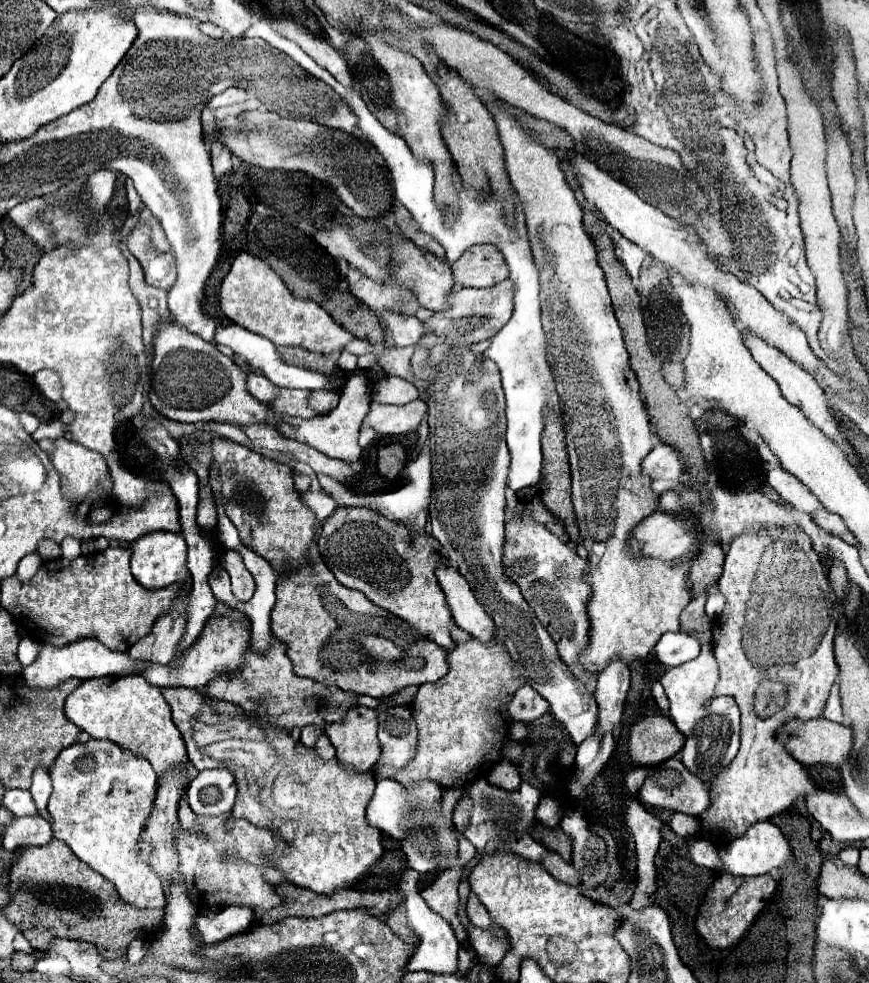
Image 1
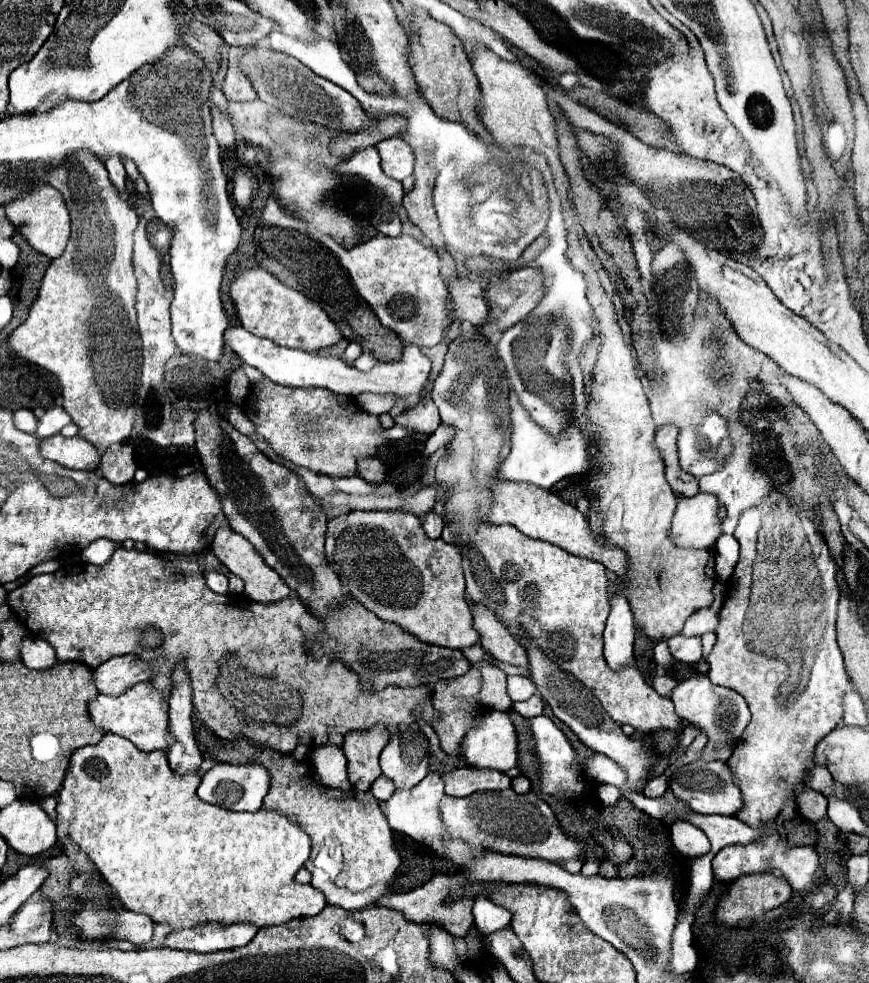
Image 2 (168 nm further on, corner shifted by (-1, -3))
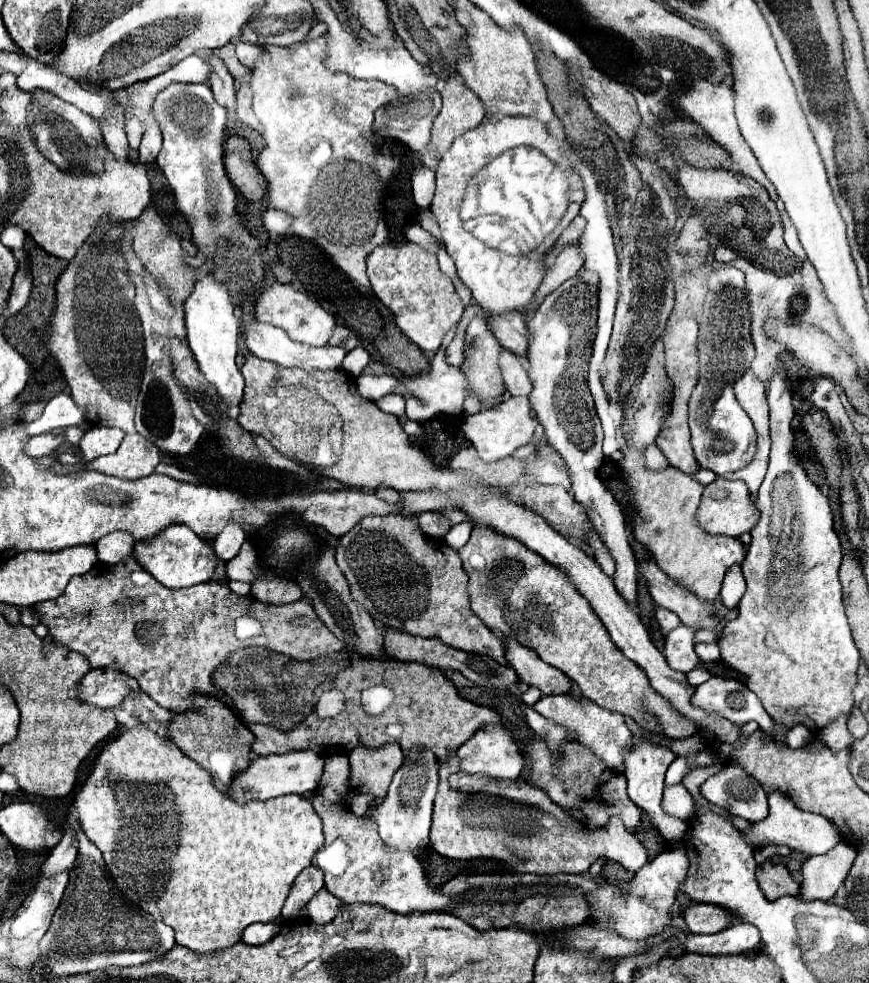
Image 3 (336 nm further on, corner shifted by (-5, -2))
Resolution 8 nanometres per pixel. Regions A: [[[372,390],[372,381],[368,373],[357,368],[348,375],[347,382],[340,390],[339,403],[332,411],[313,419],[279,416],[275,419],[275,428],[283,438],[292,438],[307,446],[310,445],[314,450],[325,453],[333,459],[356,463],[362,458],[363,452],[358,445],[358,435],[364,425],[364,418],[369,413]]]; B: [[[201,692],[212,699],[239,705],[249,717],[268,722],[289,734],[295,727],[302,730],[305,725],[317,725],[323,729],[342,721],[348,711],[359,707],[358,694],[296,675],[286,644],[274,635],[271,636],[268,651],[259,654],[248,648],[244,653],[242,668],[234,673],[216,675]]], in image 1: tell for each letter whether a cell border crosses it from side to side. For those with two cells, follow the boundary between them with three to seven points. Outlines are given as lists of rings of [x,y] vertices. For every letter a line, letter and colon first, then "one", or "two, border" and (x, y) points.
A: one
B: one

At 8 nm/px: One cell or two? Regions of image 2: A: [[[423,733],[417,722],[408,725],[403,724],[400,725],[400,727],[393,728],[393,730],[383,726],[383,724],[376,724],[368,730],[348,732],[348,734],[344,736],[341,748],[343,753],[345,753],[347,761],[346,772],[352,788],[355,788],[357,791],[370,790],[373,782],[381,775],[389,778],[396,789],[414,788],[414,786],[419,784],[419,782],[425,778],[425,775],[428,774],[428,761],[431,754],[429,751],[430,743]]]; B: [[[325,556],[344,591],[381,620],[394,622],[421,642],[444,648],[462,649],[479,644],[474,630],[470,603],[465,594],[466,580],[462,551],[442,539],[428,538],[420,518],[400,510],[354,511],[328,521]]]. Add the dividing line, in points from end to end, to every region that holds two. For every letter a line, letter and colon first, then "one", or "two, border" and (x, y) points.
A: two, border (391, 730), (386, 744), (378, 755), (378, 765), (382, 774)
B: one

